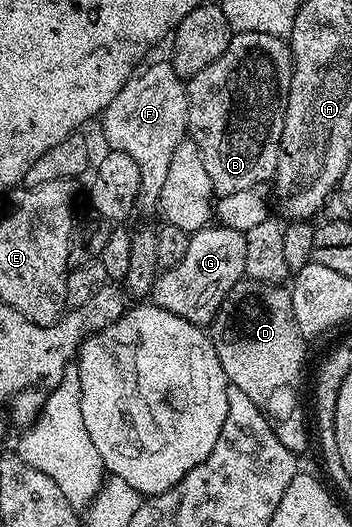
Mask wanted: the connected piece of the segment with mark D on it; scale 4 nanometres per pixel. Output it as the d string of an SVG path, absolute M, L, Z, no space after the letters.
M237 282L235 288L227 292L224 304L211 323L211 337L226 378L232 385L247 392L247 396L251 396L251 404L265 413L265 417L273 423L273 431L275 436L279 436L279 444L283 444L283 448L298 456L304 455L304 450L309 446L309 434L311 438L310 427L309 430L305 427L305 410L301 407L301 373L305 370L307 339L295 324L289 290L284 285L271 282Z

